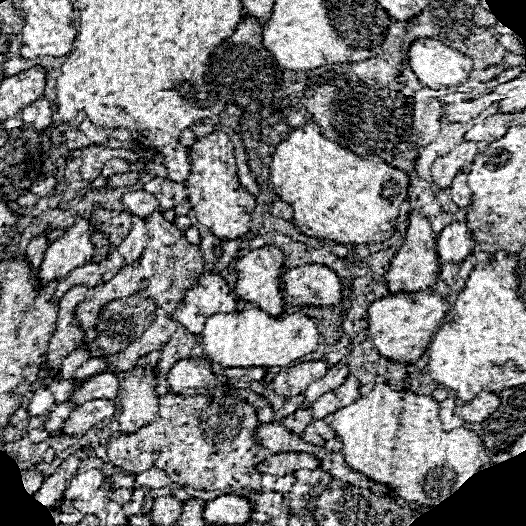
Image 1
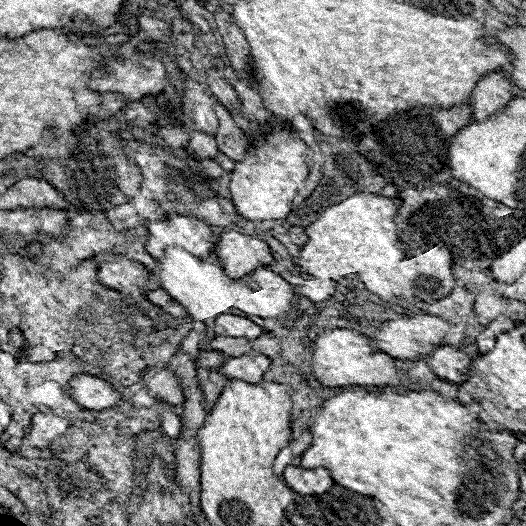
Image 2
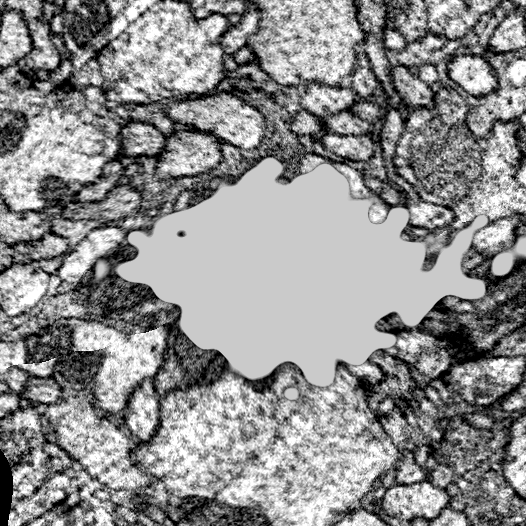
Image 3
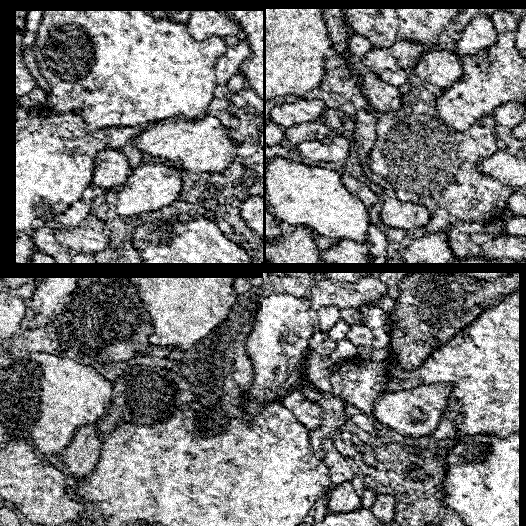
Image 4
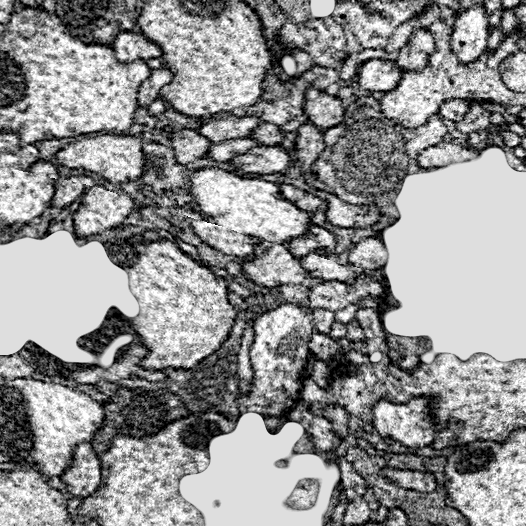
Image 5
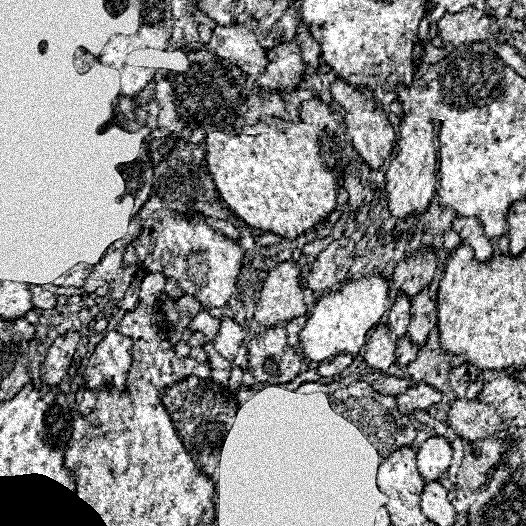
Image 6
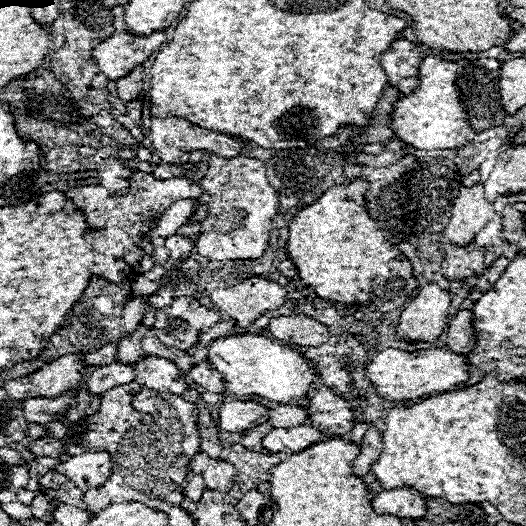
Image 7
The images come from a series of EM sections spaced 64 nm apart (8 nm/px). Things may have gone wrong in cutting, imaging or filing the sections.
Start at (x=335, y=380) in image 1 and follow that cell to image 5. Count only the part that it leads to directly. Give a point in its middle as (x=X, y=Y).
(x=189, y=147)

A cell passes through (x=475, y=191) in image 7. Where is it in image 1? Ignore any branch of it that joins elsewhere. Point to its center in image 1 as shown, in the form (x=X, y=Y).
(x=425, y=128)

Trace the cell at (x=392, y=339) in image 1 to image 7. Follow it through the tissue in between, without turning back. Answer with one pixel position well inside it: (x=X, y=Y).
(x=397, y=375)

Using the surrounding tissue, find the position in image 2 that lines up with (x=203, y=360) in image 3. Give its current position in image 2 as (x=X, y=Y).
(x=411, y=131)

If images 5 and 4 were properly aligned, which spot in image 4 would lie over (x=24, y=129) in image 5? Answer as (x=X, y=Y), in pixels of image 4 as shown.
(x=91, y=109)

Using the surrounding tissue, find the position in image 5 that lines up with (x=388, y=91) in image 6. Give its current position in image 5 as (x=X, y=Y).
(x=26, y=151)

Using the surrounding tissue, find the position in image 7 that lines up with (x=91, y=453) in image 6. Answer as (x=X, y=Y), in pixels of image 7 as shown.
(x=11, y=234)

